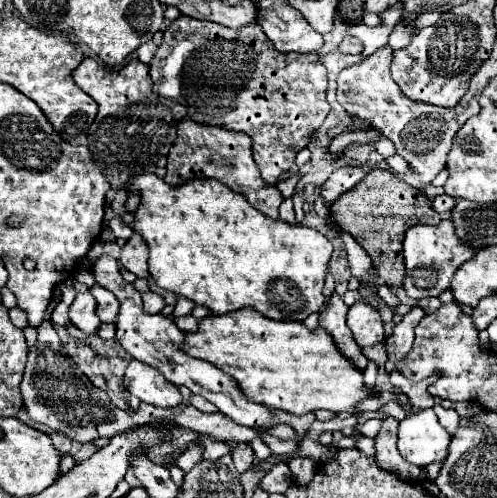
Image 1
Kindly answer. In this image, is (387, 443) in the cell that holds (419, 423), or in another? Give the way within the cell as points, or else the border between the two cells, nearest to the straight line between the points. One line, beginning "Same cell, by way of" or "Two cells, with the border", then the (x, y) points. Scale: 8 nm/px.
Two cells, with the border (400, 422), (398, 428), (397, 443), (399, 453), (401, 454), (401, 457), (403, 457), (403, 459), (407, 461), (407, 463), (422, 467), (424, 470)

